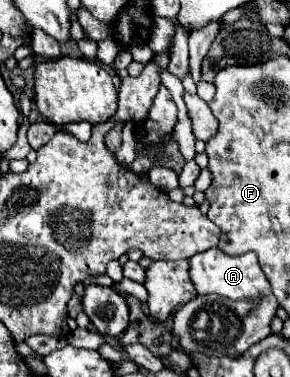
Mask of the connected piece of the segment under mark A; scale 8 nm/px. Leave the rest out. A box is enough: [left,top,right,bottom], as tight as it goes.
[189,247,271,299]

